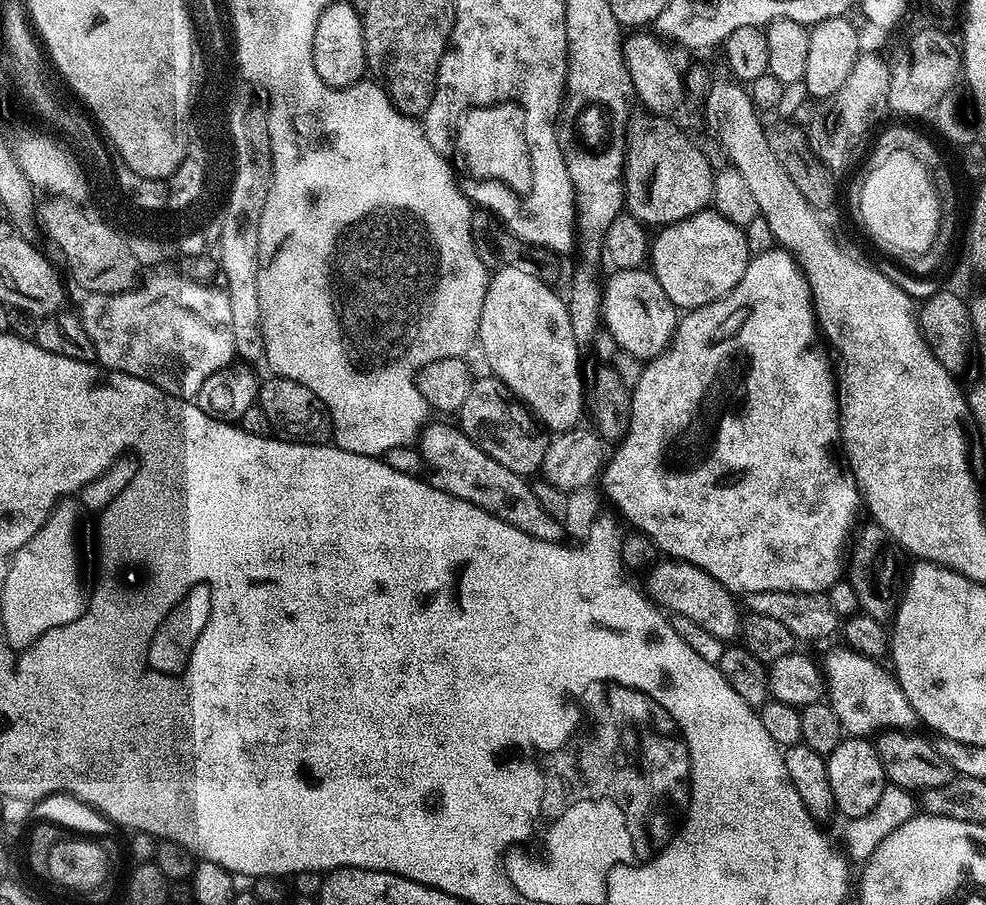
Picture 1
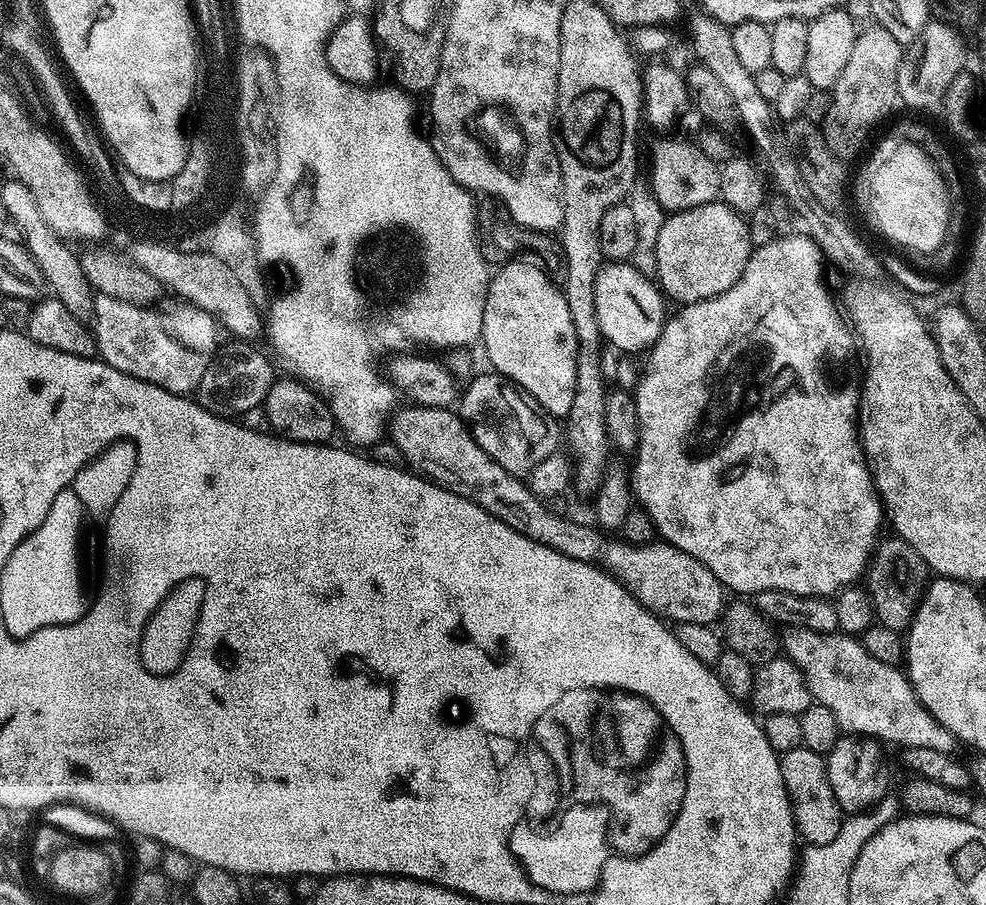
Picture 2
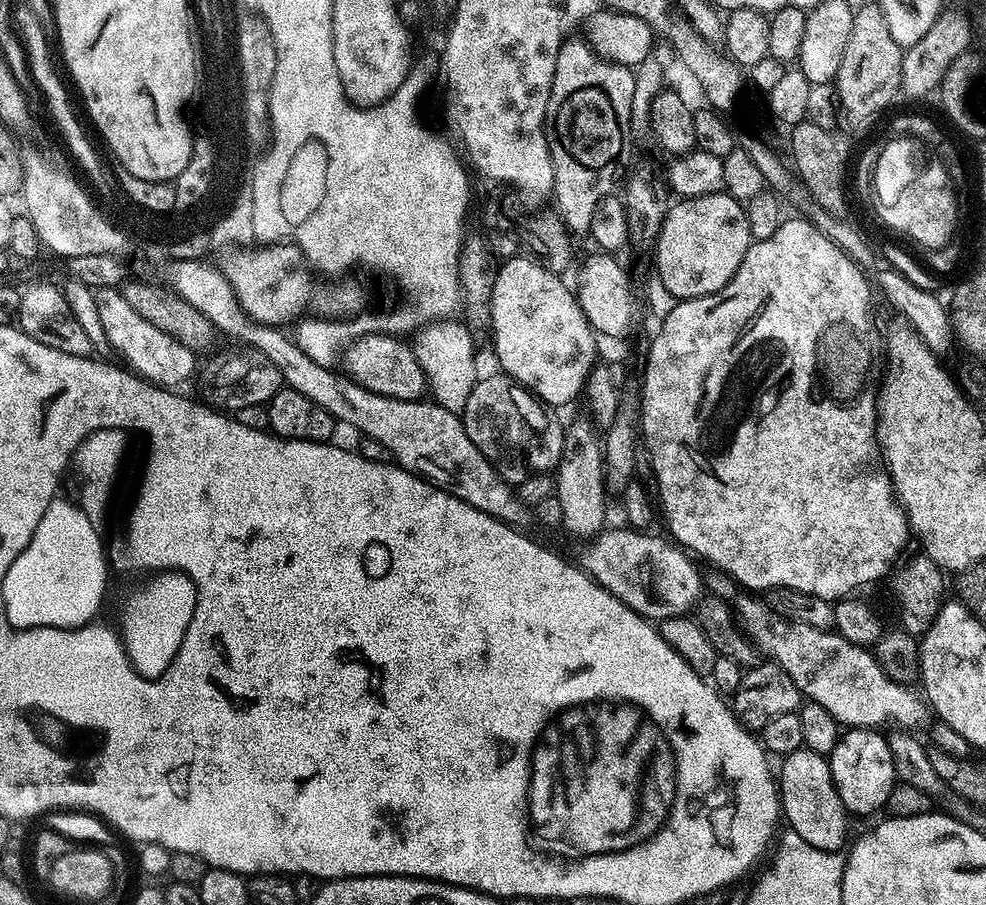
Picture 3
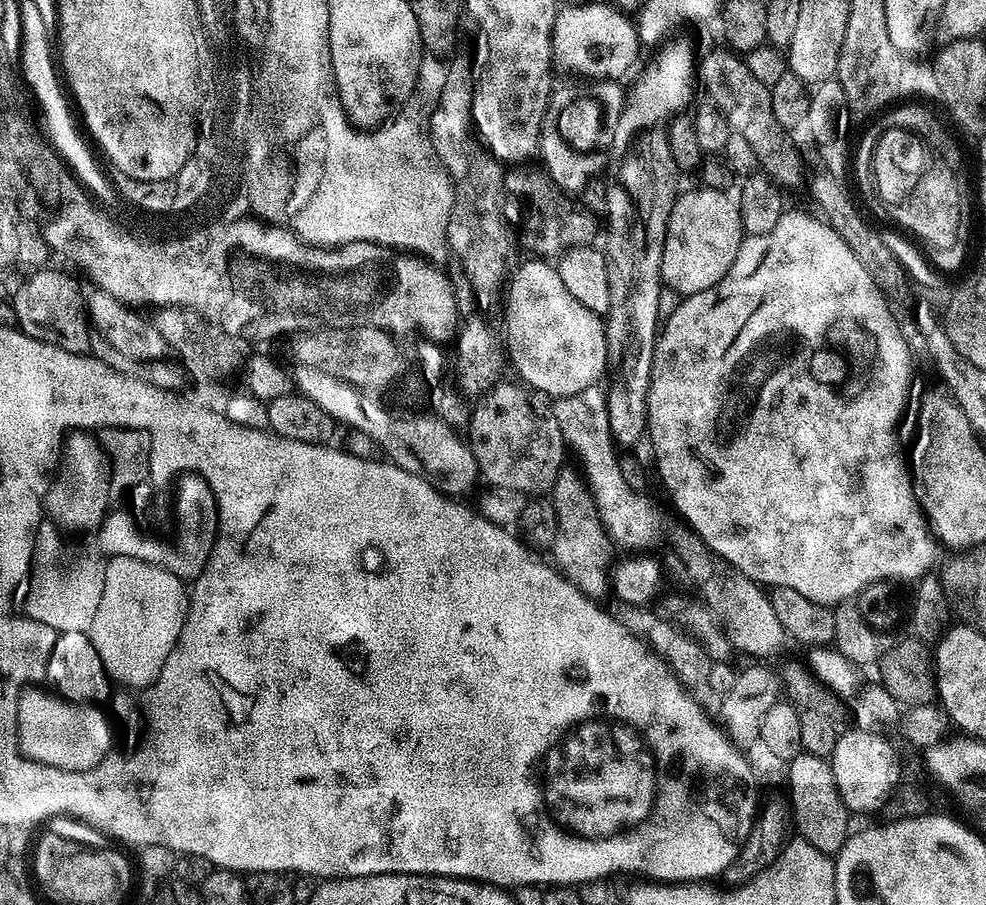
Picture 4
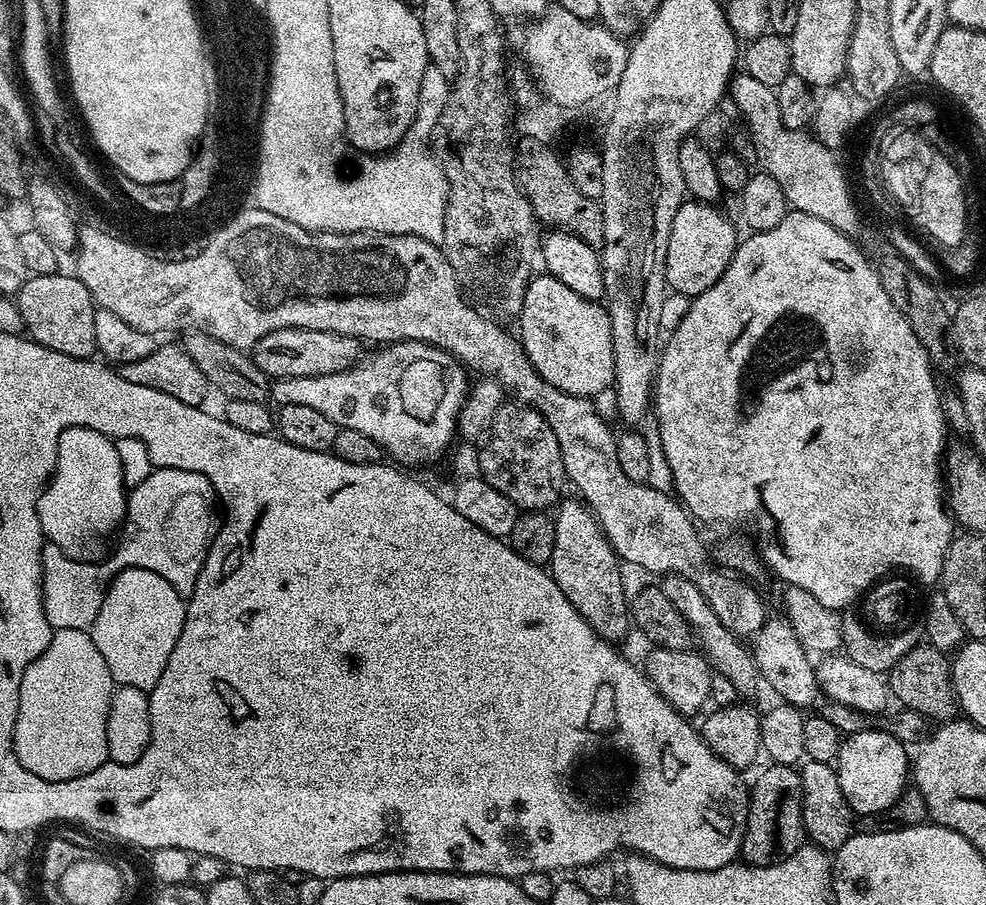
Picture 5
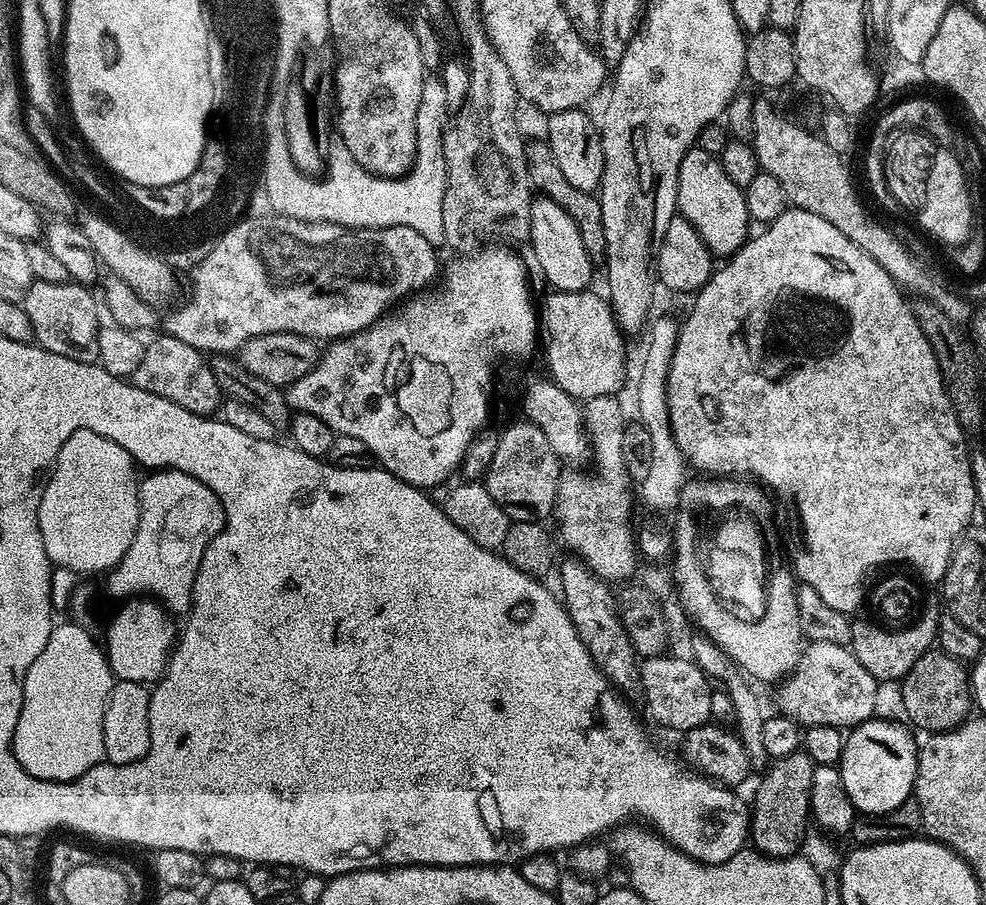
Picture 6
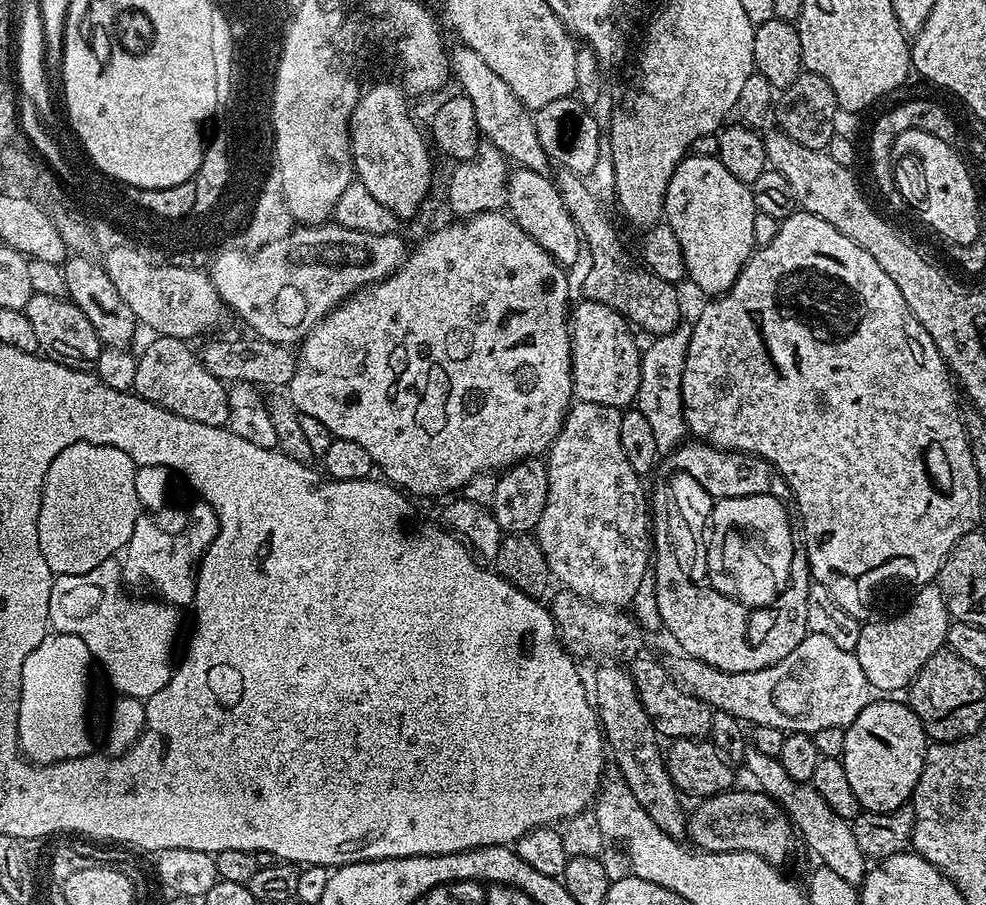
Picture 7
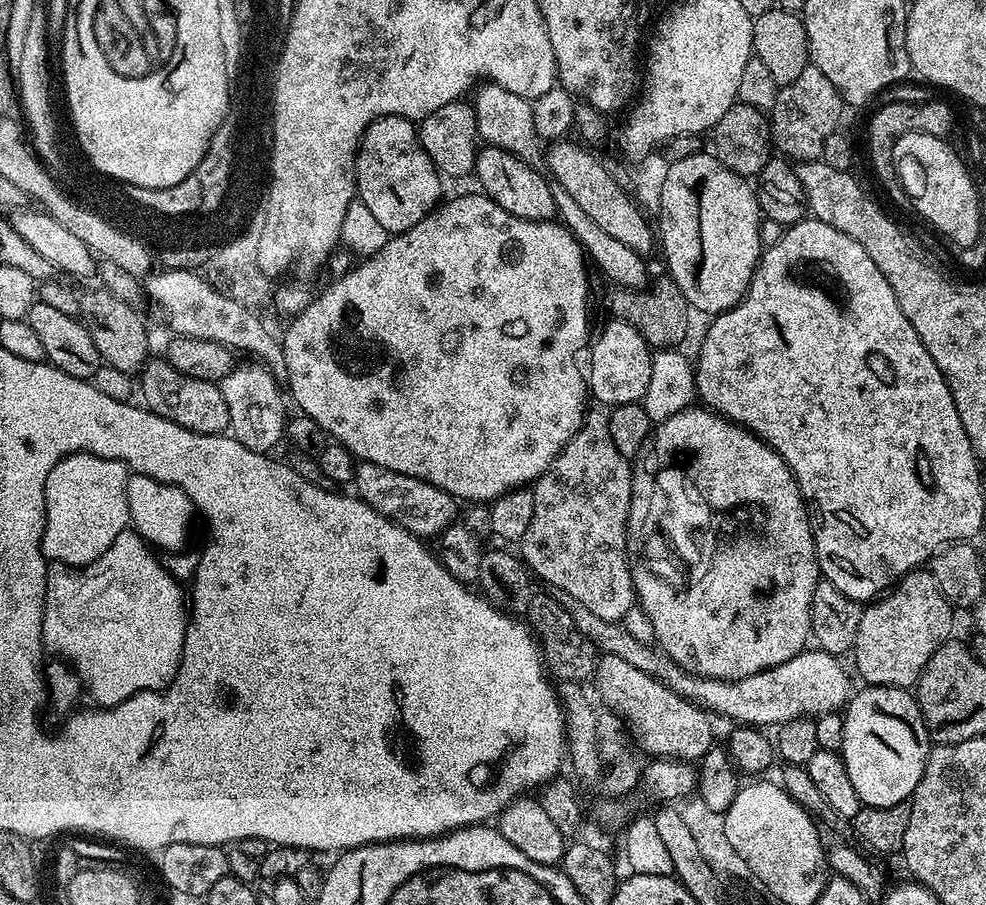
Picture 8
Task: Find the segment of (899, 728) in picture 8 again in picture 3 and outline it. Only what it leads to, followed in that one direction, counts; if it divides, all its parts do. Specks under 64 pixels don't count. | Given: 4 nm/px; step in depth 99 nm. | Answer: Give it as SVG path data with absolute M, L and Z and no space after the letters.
M848 728L832 751L830 763L834 786L838 790L838 798L842 798L844 809L853 817L868 816L879 808L883 809L898 783L898 761L892 757L892 748L884 734L871 728Z

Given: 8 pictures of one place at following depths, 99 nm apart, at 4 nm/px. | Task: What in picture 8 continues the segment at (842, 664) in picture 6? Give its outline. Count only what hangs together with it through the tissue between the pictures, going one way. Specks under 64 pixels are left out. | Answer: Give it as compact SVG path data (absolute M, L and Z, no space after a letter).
M552 588L550 595L566 610L566 614L570 614L570 622L574 622L575 629L590 641L599 653L622 658L638 670L643 670L656 680L660 680L684 699L713 713L724 714L740 724L779 726L800 716L815 718L824 713L841 711L851 700L854 692L850 678L841 665L843 663L837 657L817 648L806 648L781 666L738 680L710 679L690 673L678 666L663 649L634 638L617 621L598 618L598 614L586 610L582 602L570 598L562 590Z

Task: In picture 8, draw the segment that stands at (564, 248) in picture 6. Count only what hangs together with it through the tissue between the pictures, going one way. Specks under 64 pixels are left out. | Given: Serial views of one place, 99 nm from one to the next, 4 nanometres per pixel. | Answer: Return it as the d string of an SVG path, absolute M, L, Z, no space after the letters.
M484 146L476 153L476 170L475 179L480 179L483 195L490 197L494 204L497 204L502 210L506 210L510 214L514 214L523 220L552 220L557 215L554 204L551 186L546 179L543 171L532 168L526 161L520 160L512 153L508 153L505 149Z

